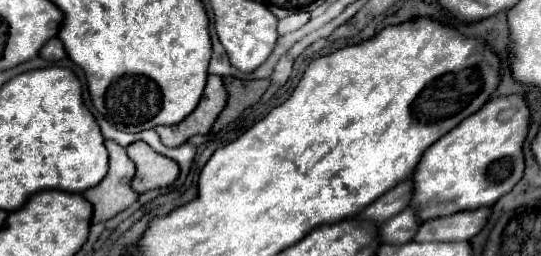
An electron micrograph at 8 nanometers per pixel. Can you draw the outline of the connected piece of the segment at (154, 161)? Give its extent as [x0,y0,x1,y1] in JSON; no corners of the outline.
[126,141,178,193]

